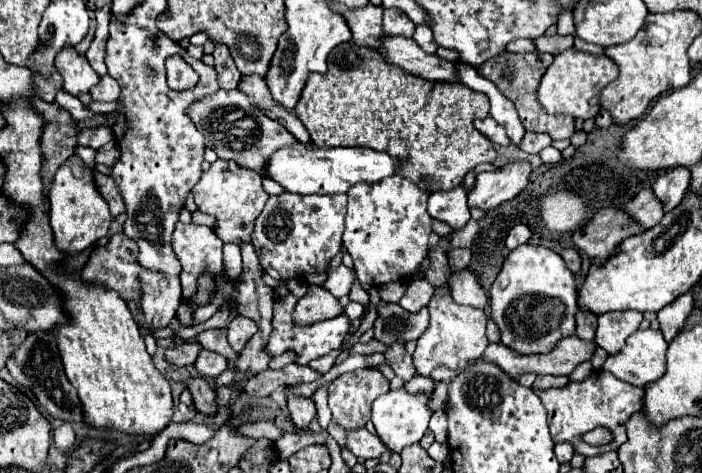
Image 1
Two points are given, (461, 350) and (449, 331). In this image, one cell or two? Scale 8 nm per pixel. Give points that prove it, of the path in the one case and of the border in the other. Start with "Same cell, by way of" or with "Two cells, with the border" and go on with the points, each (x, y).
Same cell, by way of (455, 339)

